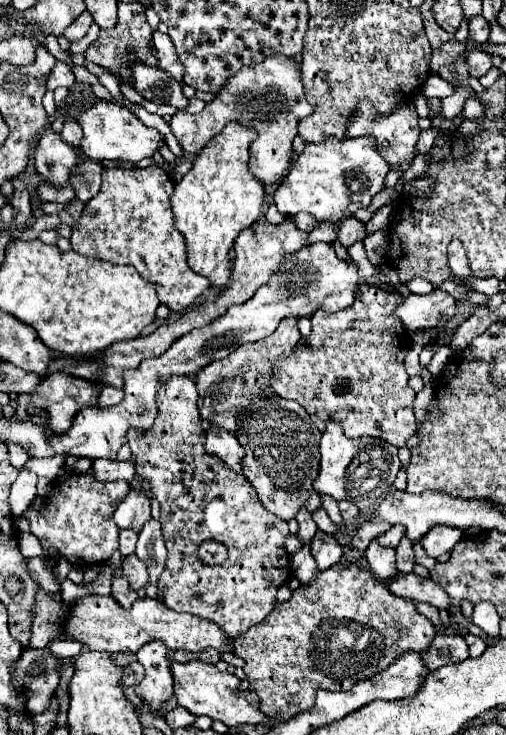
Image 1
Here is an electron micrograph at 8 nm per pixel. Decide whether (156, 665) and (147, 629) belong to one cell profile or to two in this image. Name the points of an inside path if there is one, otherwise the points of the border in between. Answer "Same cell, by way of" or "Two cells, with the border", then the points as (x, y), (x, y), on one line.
Two cells, with the border (136, 654), (144, 645), (147, 645), (152, 641), (160, 641), (160, 643), (164, 643), (164, 645), (166, 645), (166, 647), (169, 649), (169, 652)

